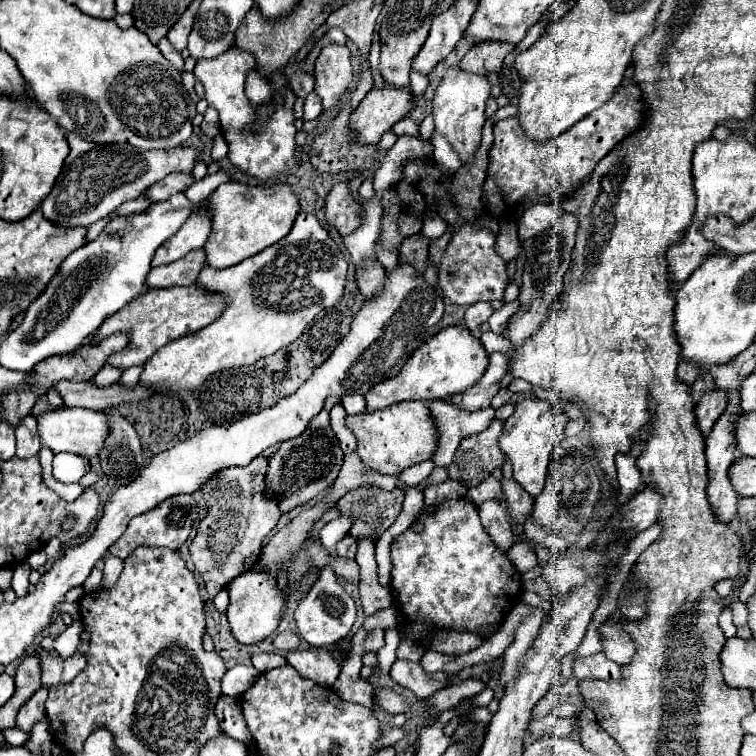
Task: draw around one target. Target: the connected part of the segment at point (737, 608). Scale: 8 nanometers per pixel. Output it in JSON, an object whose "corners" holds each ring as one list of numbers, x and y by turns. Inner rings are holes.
{"corners":[[735,602,731,604,731,610,733,610,733,624,737,628,745,628,747,626,747,614,743,614,743,602]]}

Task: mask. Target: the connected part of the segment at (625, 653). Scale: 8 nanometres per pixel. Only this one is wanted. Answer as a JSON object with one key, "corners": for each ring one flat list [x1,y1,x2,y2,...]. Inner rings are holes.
{"corners":[[607,622,601,624,599,632,601,632,601,642,603,642,603,652,607,654,607,658,621,666,629,664,635,654,633,638,619,626,607,626]]}

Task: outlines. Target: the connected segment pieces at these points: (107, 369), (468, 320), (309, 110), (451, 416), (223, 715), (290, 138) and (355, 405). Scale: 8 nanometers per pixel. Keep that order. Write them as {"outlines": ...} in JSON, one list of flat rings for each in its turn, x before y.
{"outlines":[[[103,366,93,378,91,378,91,384,95,384,95,386,111,386,111,384,115,384,117,380,119,380,119,376,121,376,121,370,117,370,117,368,113,368,113,366]],[[477,302,477,304,473,304,473,306,467,308,467,312,465,312,465,326,471,332,477,332,479,326,489,320,491,314,493,314,491,302]],[[311,92,307,98,305,98,305,106,303,106,303,110,305,110,305,114,303,114,303,120,305,122,309,122,309,120,315,120,319,114,321,114,321,102,319,102,319,98,315,98,315,94]],[[433,400,429,410,439,426,439,436,441,436,439,450,435,452,433,462,441,468,449,468,455,462,455,452,465,436,487,430,489,424,495,420,495,408,469,412,447,400]],[[221,696,215,706,215,716,219,718,219,724,221,724,221,730,225,736,241,740,245,746,253,746,253,738,245,724,243,712,239,706,239,698]],[[229,48,215,60,199,60,193,74,205,88,207,102,217,110,221,132,229,144,229,162,245,172,247,176,255,178,257,182,265,182,271,178,279,178,281,174,289,172,297,164,297,142,295,142,295,116,293,116,293,102,295,94,287,94,283,102,279,104,279,110,275,110,275,118,267,124,267,130,263,134,247,134,247,126,251,126,253,118,253,106,249,106,249,100,245,96,245,76,247,70,255,68,255,58,247,52,239,52,235,48]],[[347,396,343,398,343,408,347,414,365,414,365,398,363,396]]]}

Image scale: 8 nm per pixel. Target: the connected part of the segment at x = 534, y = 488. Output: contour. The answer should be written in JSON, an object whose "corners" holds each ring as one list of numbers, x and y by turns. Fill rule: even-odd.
{"corners":[[525,398,515,406,515,414,505,420,503,438,499,438,499,446,505,452,505,456,513,462,513,478,521,484,523,490,527,490,533,498,541,494,545,472,549,464,551,450,559,440,565,436,565,424,569,422,569,416,565,412,555,412,555,408,547,400,539,398],[535,470,535,472,529,472]]}

